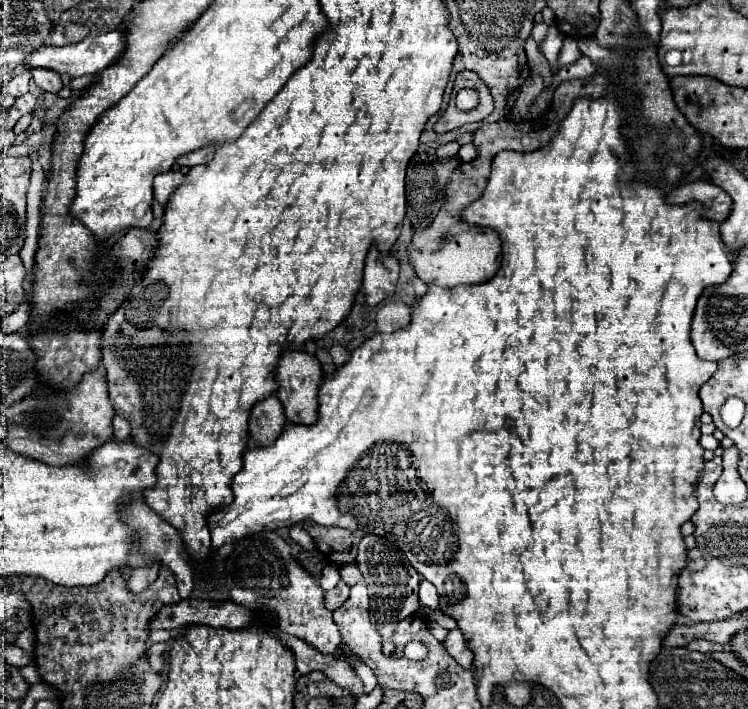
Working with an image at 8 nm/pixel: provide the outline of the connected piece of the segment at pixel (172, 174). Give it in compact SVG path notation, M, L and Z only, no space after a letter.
M167 171L167 173L161 173L155 177L155 183L153 183L153 197L165 205L169 201L169 197L173 195L173 191L179 187L179 183L183 183L183 173L179 171Z

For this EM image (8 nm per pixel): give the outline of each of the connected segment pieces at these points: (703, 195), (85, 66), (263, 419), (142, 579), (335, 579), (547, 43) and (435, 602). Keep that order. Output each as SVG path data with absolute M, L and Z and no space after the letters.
M709 181L681 183L679 187L671 189L665 199L671 205L687 205L691 201L697 201L703 205L703 217L717 219L717 223L723 223L723 219L727 219L731 211L731 197L721 187L715 187Z
M117 29L117 31L109 31L105 35L99 35L99 37L87 37L79 43L73 43L67 47L43 45L37 51L27 55L25 65L31 69L43 67L43 69L51 69L55 73L69 73L71 77L83 77L83 75L95 75L95 73L103 71L105 67L109 67L113 61L119 59L123 49L125 49L125 33L121 29Z
M275 395L259 401L253 407L251 421L249 421L249 433L251 433L253 443L257 447L267 447L267 443L275 443L285 423L287 421L283 415L283 405L279 403Z
M153 563L153 565L143 565L143 567L131 569L131 575L129 575L129 591L141 593L143 589L147 589L157 579L159 568L160 565Z
M331 563L331 565L325 565L321 577L319 577L319 587L323 587L323 591L329 591L333 589L337 583L339 583L339 569Z
M549 27L547 39L543 43L539 43L539 49L547 57L551 69L555 69L555 63L557 63L559 51L561 51L561 43L563 43L563 33L557 27Z
M421 579L419 601L421 601L421 605L431 607L431 609L437 609L437 607L439 607L439 597L437 597L437 593L435 593L435 587L433 587L427 579Z

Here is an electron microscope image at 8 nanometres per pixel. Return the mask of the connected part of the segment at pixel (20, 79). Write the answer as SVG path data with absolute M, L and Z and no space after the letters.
M27 71L27 73L17 75L15 79L7 81L7 83L5 83L5 87L3 87L3 91L7 91L7 93L9 93L9 95L13 95L13 97L25 95L25 93L29 91L29 81L31 81L31 73Z

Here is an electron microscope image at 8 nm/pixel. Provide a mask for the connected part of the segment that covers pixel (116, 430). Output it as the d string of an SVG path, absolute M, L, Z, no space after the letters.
M119 417L113 419L113 439L115 441L127 441L129 439L129 423L121 421Z

